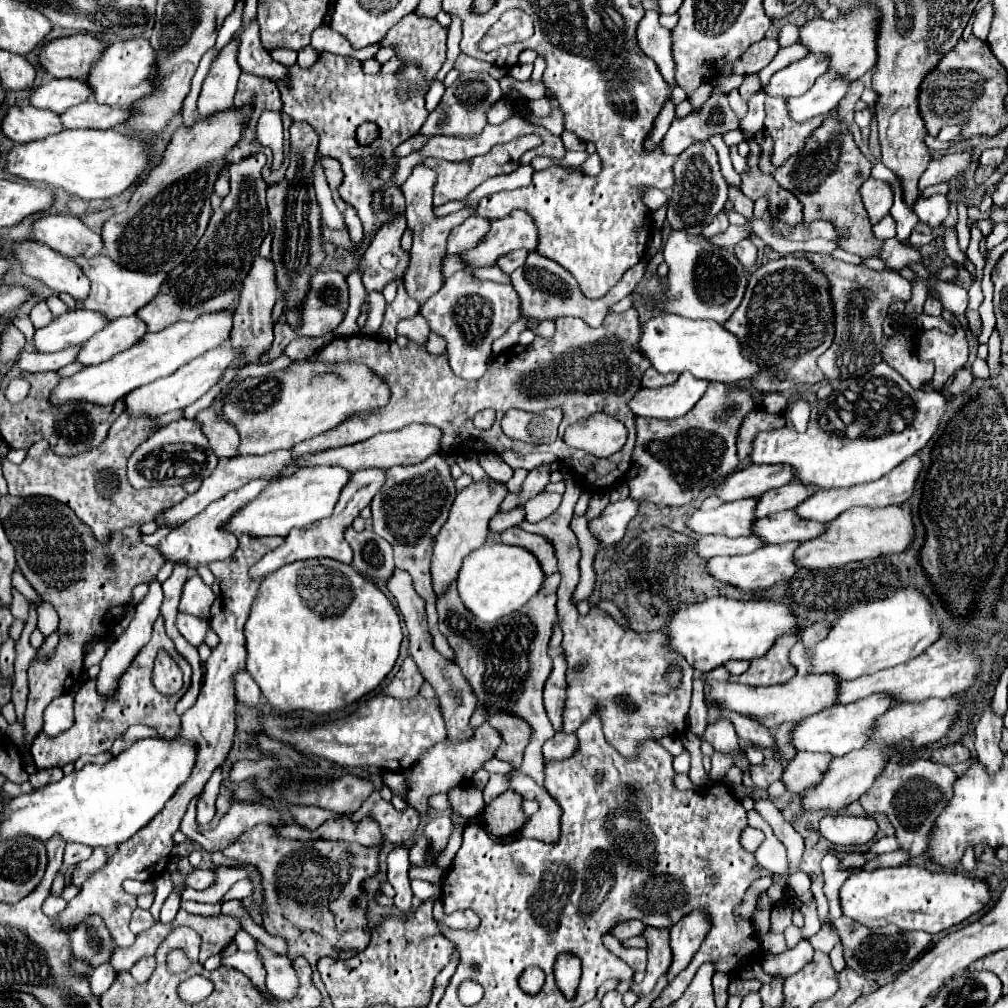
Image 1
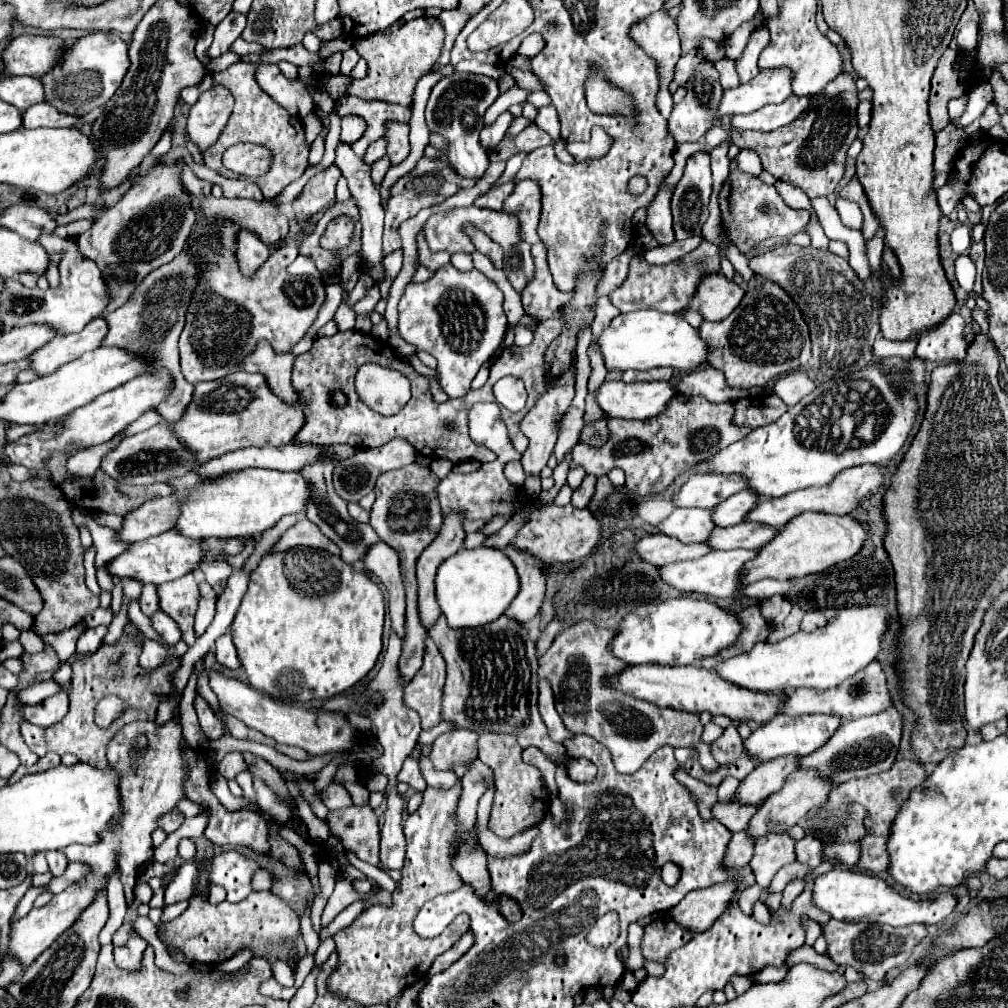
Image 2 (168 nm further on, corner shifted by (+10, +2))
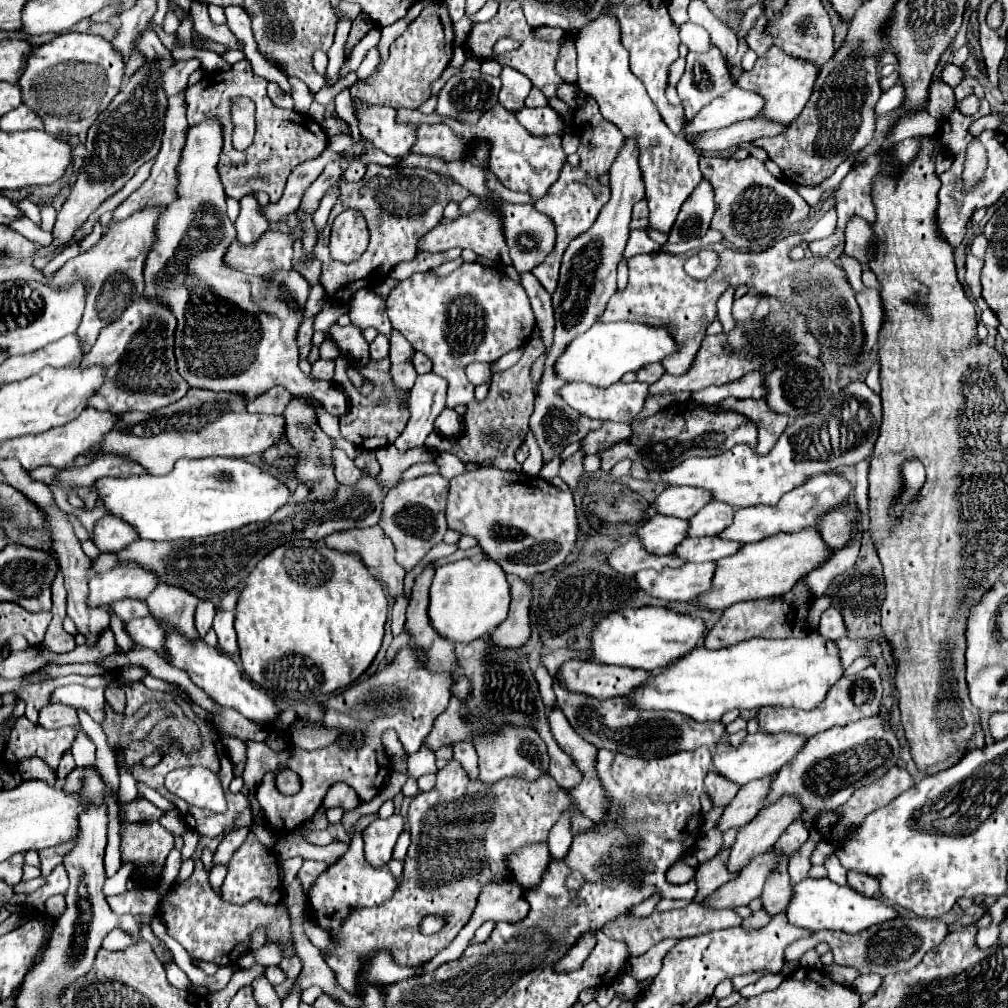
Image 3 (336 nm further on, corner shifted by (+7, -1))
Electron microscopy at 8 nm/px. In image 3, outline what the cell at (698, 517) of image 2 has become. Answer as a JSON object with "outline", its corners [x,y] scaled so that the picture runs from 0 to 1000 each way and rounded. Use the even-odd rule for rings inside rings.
{"outline":[[[648,512],[640,522],[632,526],[638,542],[648,550],[666,550],[682,534],[682,516],[670,516],[666,512]]]}

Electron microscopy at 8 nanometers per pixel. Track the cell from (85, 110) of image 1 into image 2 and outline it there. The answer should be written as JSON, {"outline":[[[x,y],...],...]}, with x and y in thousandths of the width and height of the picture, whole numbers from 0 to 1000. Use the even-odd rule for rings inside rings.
{"outline":[[[38,102],[22,110],[22,126],[36,128],[36,126],[71,126],[77,122],[79,116],[71,116],[65,112],[58,112],[48,102]]]}

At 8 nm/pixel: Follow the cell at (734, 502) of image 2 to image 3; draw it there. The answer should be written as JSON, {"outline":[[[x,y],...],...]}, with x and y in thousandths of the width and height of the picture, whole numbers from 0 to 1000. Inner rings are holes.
{"outline":[[[709,496],[686,514],[682,532],[688,534],[688,532],[705,532],[705,530],[717,528],[717,524],[725,520],[727,512],[729,512],[729,504],[721,504],[721,500],[713,500]]]}

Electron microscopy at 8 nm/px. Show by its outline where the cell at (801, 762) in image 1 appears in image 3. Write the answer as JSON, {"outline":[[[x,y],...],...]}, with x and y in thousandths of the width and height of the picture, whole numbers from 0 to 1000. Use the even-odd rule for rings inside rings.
{"outline":[[[759,770],[757,774],[747,774],[731,786],[711,817],[715,825],[719,825],[721,821],[735,821],[751,810],[751,806],[759,800],[761,774],[765,774],[765,770]]]}

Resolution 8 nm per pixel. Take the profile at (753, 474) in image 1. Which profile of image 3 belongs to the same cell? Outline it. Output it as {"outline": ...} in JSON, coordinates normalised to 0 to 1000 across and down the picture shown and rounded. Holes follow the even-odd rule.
{"outline":[[[666,482],[658,486],[652,496],[652,508],[660,512],[670,512],[670,514],[686,514],[693,504],[705,498],[705,492],[693,484],[682,484],[682,482]]]}

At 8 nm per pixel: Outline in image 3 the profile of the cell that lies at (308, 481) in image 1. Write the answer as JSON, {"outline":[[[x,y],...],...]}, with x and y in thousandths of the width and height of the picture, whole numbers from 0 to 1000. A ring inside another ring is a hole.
{"outline":[[[182,454],[164,472],[100,474],[92,484],[112,512],[132,520],[140,534],[156,538],[191,536],[237,526],[245,520],[267,516],[289,494],[285,480],[239,454]]]}

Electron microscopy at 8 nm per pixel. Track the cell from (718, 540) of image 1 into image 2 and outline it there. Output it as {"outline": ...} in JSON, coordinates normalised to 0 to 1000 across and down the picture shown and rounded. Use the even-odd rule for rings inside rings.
{"outline":[[[657,529],[637,533],[629,541],[629,547],[633,549],[633,553],[637,557],[651,561],[651,563],[665,561],[665,559],[671,559],[671,557],[690,555],[690,553],[696,553],[698,549],[704,549],[704,545],[700,545],[698,539],[675,541],[673,537],[667,537],[667,533],[659,533]]]}

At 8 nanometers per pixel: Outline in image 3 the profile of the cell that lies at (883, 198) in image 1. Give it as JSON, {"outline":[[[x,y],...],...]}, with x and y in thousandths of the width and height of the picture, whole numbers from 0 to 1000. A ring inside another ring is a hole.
{"outline":[[[846,214],[840,220],[838,226],[838,250],[842,254],[846,254],[848,258],[852,258],[854,262],[858,262],[862,258],[862,250],[866,246],[864,240],[864,224],[860,222],[860,218],[852,218],[852,214]]]}

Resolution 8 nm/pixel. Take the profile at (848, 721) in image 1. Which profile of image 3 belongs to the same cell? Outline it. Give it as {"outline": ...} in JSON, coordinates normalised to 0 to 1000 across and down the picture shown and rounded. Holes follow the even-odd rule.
{"outline":[[[749,726],[749,728],[741,728],[741,732],[731,742],[727,742],[725,738],[711,740],[707,750],[707,760],[721,774],[737,780],[745,774],[773,766],[773,762],[777,762],[777,758],[781,758],[781,754],[785,754],[785,750],[789,750],[789,746],[797,742],[797,738],[801,738],[801,730],[785,730],[785,726],[773,726],[773,728]]]}

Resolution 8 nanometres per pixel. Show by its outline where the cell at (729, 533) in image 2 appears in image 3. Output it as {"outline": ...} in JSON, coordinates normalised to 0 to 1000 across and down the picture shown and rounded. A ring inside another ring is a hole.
{"outline":[[[695,532],[695,534],[680,534],[672,542],[672,550],[682,558],[703,558],[713,556],[717,552],[727,552],[737,544],[735,540],[725,540],[725,536],[713,536],[713,532]]]}

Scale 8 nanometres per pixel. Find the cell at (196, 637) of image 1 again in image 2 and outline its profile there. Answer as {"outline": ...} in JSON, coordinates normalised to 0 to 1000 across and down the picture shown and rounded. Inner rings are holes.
{"outline":[[[155,606],[151,612],[149,612],[149,618],[151,618],[151,624],[169,640],[177,638],[179,636],[179,624],[175,624],[175,618],[161,606]]]}

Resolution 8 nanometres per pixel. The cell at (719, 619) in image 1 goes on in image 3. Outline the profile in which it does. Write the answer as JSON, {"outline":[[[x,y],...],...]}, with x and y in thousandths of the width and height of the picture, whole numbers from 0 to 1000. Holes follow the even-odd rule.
{"outline":[[[638,601],[632,605],[614,605],[598,613],[588,627],[586,647],[596,659],[638,663],[648,667],[666,661],[666,657],[676,655],[676,651],[689,645],[697,637],[699,629],[701,623],[695,613],[674,609],[656,601]]]}

